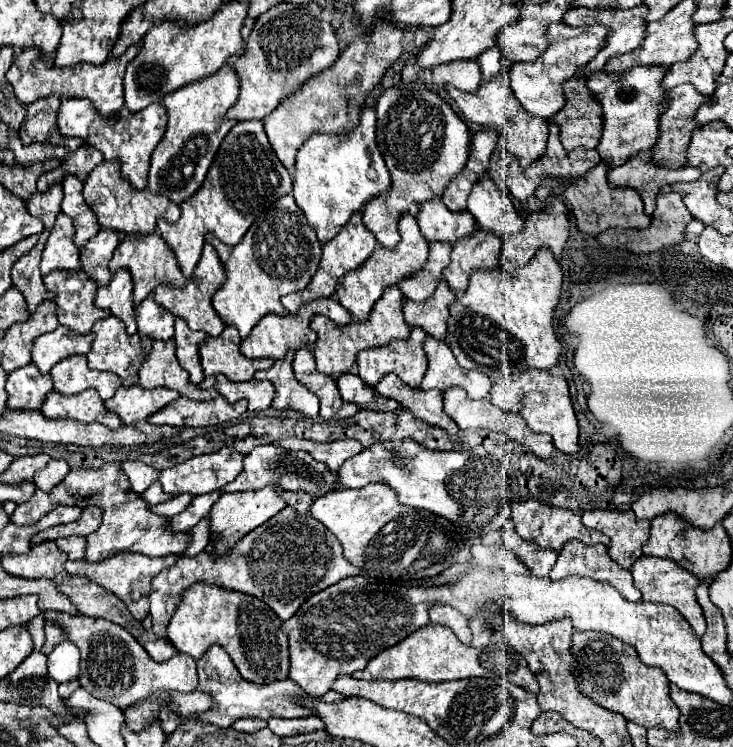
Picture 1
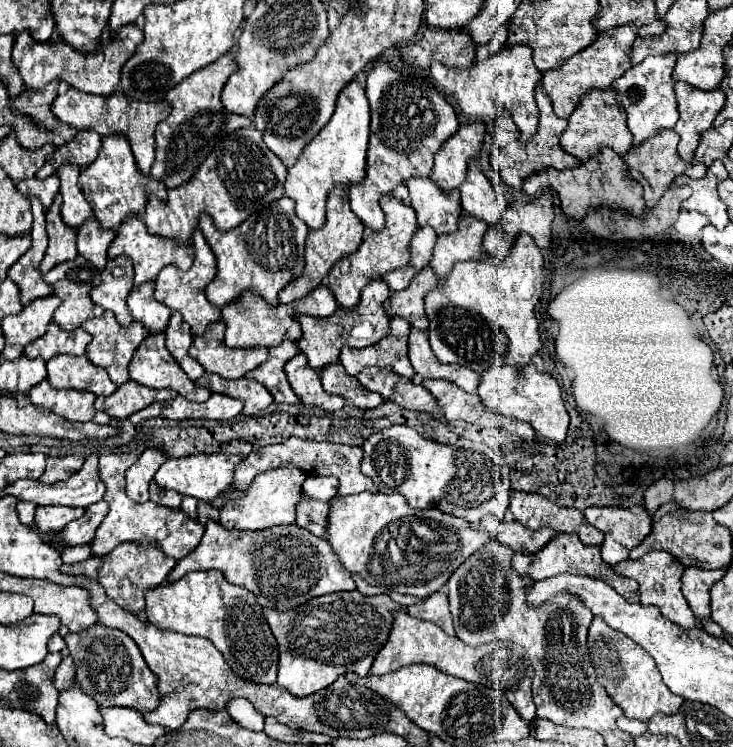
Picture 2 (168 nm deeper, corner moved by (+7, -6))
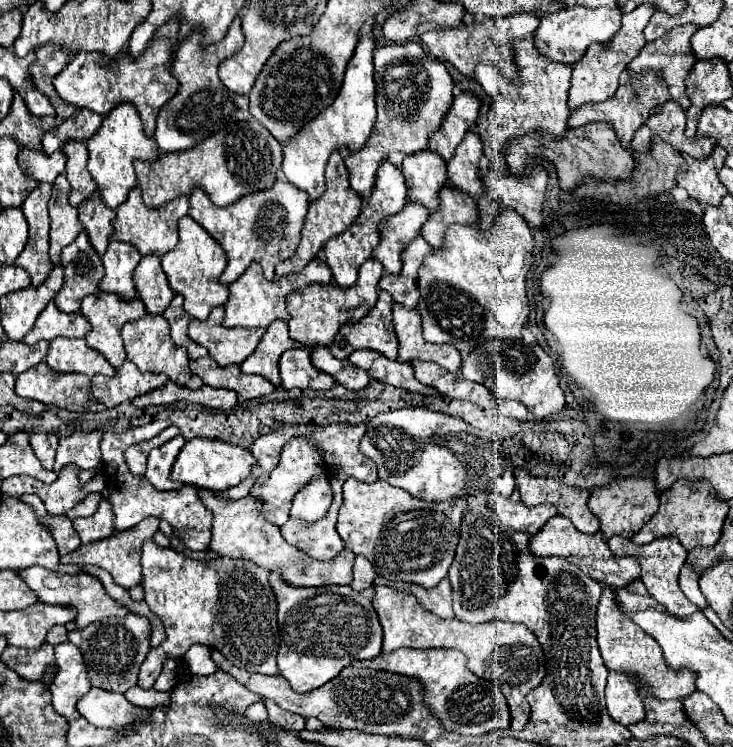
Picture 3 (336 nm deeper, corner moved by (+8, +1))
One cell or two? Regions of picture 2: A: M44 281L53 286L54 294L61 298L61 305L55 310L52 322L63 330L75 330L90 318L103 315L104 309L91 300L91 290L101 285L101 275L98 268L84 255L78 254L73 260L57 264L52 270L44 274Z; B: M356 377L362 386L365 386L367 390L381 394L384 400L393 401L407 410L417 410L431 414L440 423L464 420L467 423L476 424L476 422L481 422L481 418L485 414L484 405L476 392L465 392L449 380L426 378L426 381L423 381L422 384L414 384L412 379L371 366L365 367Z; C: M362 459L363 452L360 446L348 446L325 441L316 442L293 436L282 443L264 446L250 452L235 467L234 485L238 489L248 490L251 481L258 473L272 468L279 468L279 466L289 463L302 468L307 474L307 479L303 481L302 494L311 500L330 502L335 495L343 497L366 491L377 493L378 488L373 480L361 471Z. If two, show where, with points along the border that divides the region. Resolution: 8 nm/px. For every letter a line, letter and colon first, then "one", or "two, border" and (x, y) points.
A: one
B: two, border (421, 385), (440, 405), (446, 420)
C: two, border (307, 474), (333, 475), (337, 480), (336, 494)

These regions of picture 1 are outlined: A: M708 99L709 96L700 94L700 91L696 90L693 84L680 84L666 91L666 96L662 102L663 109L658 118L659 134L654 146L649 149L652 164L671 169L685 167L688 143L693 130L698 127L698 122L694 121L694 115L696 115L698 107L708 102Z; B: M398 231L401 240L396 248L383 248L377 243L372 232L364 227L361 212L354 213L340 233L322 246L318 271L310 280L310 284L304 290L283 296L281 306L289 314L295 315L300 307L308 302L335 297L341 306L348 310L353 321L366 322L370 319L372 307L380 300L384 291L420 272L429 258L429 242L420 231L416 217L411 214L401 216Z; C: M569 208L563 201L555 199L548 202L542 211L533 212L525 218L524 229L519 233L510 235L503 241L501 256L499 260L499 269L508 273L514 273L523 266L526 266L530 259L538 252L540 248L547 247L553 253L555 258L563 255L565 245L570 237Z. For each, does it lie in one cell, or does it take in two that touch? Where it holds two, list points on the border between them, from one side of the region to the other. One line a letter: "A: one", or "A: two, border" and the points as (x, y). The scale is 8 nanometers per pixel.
A: one
B: two, border (377, 243), (371, 254), (361, 265), (346, 272), (337, 281), (335, 296)
C: one

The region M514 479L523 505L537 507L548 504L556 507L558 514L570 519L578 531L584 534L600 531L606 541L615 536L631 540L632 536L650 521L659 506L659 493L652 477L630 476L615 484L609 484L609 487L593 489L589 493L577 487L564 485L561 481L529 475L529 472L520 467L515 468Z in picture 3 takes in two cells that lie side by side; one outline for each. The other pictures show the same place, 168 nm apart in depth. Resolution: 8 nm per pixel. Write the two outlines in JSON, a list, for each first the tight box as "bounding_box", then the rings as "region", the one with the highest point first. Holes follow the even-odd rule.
[{"bounding_box":[514,467,600,534],"region":[[[520,467],[515,468],[514,479],[520,491],[520,501],[526,507],[548,504],[556,507],[559,515],[570,519],[578,531],[584,534],[600,531],[598,518],[588,508],[589,494],[585,490],[529,475]]]},{"bounding_box":[588,476,659,541],"region":[[[630,476],[615,484],[609,484],[609,487],[593,489],[588,494],[588,508],[598,518],[600,532],[606,541],[615,536],[631,540],[632,536],[638,533],[646,522],[650,521],[659,506],[659,493],[656,491],[652,477]]]}]

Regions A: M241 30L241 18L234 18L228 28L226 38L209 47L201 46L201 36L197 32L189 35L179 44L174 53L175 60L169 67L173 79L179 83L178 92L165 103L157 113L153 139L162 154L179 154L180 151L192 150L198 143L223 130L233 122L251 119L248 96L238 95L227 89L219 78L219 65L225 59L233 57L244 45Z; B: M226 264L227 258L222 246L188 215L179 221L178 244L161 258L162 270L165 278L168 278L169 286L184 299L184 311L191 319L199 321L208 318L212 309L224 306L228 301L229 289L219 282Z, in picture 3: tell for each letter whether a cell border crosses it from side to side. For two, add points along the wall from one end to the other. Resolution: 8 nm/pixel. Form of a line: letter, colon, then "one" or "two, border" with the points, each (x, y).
A: one
B: one

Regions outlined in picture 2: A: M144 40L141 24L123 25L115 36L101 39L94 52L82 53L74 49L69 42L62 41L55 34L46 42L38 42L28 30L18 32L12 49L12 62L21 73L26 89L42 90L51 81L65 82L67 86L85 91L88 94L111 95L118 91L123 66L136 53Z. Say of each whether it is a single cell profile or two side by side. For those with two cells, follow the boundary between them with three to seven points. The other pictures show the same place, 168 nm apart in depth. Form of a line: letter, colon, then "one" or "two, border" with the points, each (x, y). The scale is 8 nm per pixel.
A: one

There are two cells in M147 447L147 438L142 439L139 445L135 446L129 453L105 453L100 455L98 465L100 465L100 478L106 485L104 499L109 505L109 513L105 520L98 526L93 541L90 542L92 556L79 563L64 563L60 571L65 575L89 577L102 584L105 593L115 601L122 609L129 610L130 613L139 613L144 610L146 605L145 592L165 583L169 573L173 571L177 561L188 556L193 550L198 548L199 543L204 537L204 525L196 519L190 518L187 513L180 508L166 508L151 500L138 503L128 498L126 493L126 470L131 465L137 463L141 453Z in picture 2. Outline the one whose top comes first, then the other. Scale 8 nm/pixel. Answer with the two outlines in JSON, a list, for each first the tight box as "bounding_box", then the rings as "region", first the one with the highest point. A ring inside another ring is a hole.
[{"bounding_box":[90,438,204,560],"region":[[[147,438],[142,439],[129,453],[105,453],[100,455],[100,478],[106,485],[104,499],[109,505],[109,513],[98,526],[93,541],[90,542],[94,557],[106,557],[117,546],[124,543],[138,543],[138,545],[158,544],[165,555],[175,560],[181,560],[198,548],[204,537],[204,525],[196,519],[190,518],[180,508],[166,508],[151,500],[138,503],[128,498],[126,493],[126,470],[137,463],[141,453],[147,447]]]},{"bounding_box":[60,543,177,613],"region":[[[124,543],[117,546],[106,557],[94,557],[92,555],[87,560],[79,563],[64,563],[60,571],[65,575],[89,577],[102,584],[105,593],[115,601],[122,609],[129,610],[130,613],[139,613],[146,605],[145,592],[165,583],[169,573],[177,565],[175,558],[170,558],[160,550],[156,543],[150,545],[138,545],[138,543]]]}]

